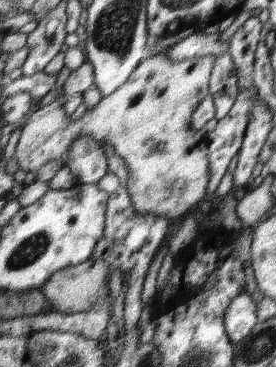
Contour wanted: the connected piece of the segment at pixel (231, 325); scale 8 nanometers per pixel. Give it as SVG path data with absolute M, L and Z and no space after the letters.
M242 293L237 296L227 308L225 328L230 340L235 343L242 340L257 323L257 302L252 296Z

